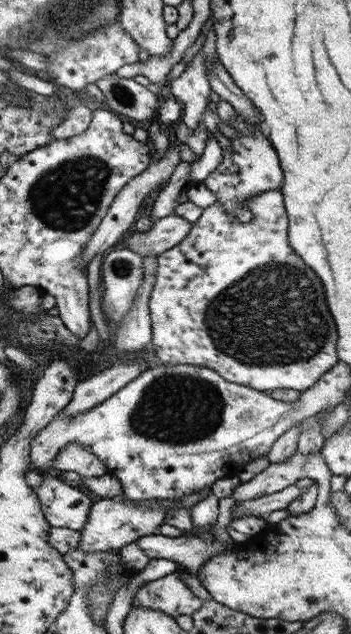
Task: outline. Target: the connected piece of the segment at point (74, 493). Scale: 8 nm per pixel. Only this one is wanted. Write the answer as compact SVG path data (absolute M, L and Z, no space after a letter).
M56 477L44 478L34 491L42 516L50 527L84 528L91 501L77 486Z

